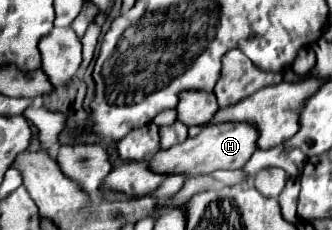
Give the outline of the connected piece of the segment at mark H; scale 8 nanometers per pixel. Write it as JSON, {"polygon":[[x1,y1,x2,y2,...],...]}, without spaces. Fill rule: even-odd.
{"polygon":[[220,123,220,125,210,125,204,127,196,137,188,137,184,143,178,143,166,151,156,151,148,167,150,171,172,177,172,175,188,175,188,177,198,177,204,173,214,173,218,169,238,169,242,167,252,153,256,151,256,139,258,131,248,125,248,123]]}

